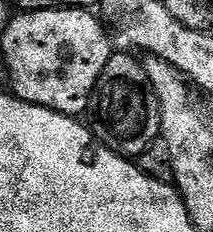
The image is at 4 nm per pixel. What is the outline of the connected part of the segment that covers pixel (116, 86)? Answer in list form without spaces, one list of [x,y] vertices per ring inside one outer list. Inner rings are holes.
[[[111,53],[98,81],[98,89],[90,100],[88,125],[99,142],[131,160],[137,159],[137,154],[144,153],[153,144],[154,137],[159,137],[162,113],[158,111],[158,97],[141,61],[137,62],[130,54]]]

